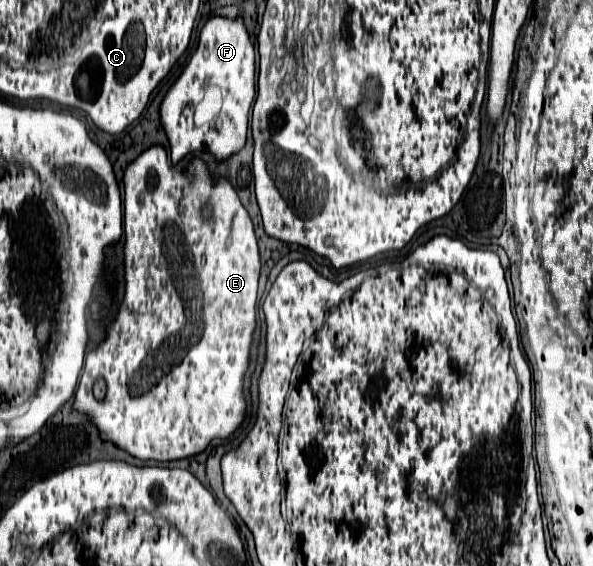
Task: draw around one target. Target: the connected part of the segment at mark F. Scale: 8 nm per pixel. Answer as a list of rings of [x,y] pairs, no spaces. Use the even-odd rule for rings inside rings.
[[[213,17],[205,23],[205,27],[201,29],[199,35],[199,45],[189,61],[189,65],[183,69],[181,77],[171,85],[171,89],[167,91],[163,103],[161,103],[161,123],[165,127],[165,133],[169,137],[169,145],[173,147],[173,163],[179,163],[183,157],[193,155],[197,151],[203,149],[203,143],[207,145],[207,149],[217,157],[217,159],[227,159],[229,155],[237,153],[243,149],[245,139],[247,139],[247,127],[249,127],[249,115],[255,103],[255,49],[253,43],[249,39],[249,33],[245,31],[245,25],[241,19],[225,19],[225,17]],[[207,87],[219,87],[223,93],[223,107],[219,111],[219,115],[215,117],[213,123],[205,125],[205,127],[197,127],[193,121],[193,111],[199,105],[199,101],[203,99],[203,93]]]

